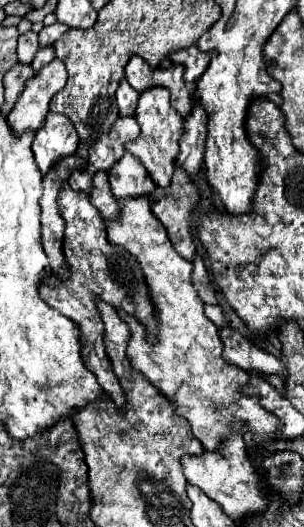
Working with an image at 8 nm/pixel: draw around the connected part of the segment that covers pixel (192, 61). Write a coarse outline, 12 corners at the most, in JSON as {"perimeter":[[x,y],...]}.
{"perimeter":[[195,45],[177,53],[185,67],[183,79],[193,83],[203,75],[211,55]]}

